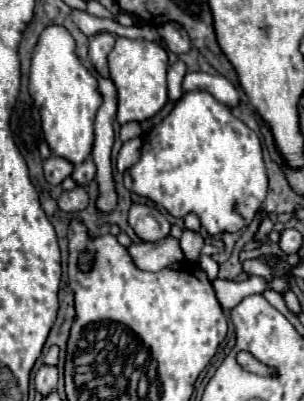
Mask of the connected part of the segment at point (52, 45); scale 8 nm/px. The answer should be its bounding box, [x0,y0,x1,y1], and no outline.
[29,24,103,164]

